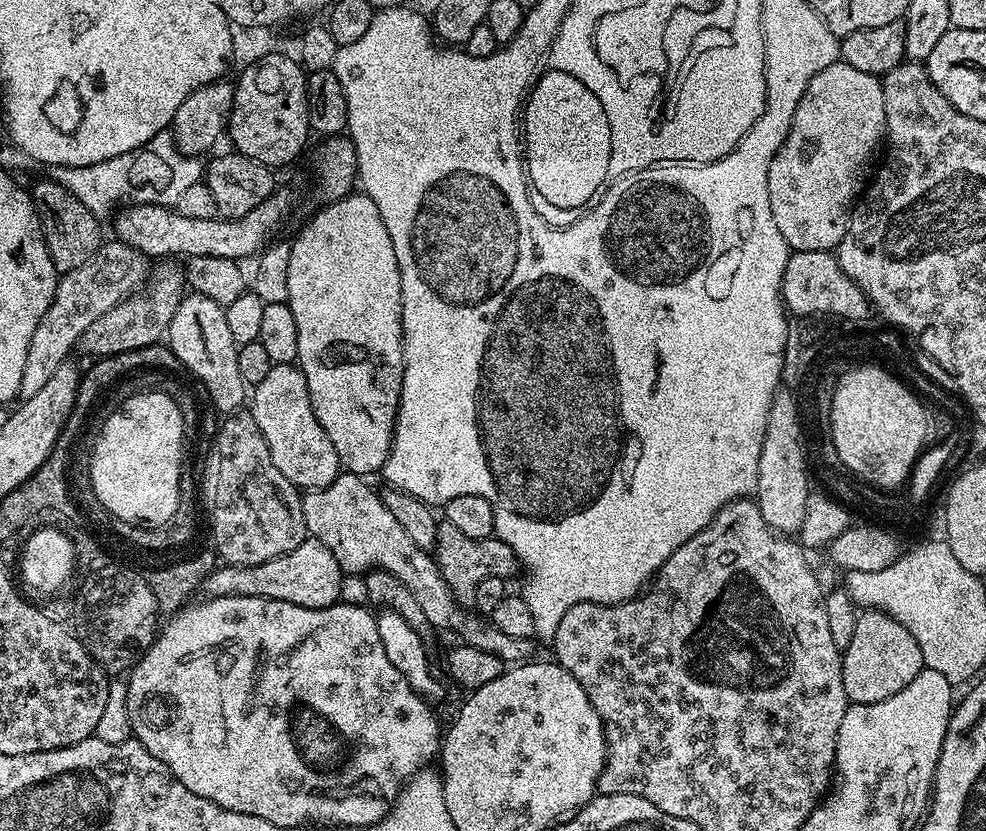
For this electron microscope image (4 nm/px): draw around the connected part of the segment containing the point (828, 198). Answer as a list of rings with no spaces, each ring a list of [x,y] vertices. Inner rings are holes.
[[[837,62],[826,66],[826,70],[818,70],[818,74],[810,78],[810,86],[806,86],[798,110],[794,110],[790,134],[768,167],[770,214],[774,214],[774,226],[778,226],[778,234],[786,238],[792,252],[827,252],[839,245],[862,186],[869,183],[876,147],[885,143],[887,131],[886,98],[881,77]]]

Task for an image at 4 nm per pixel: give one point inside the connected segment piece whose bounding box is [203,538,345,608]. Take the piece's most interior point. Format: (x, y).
(309, 575)

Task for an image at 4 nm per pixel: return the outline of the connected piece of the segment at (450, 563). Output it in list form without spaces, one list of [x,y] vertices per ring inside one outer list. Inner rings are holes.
[[[447,522],[438,523],[434,559],[440,568],[442,578],[446,580],[446,586],[450,586],[452,596],[461,606],[475,605],[478,586],[486,578],[491,576],[508,578],[511,577],[511,572],[518,568],[514,550],[510,550],[510,546],[506,546],[506,542],[497,540],[495,535],[487,536],[484,540],[470,538]]]

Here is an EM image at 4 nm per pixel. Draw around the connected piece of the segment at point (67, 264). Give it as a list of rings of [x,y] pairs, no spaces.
[[[41,178],[36,185],[31,185],[32,201],[36,207],[36,213],[42,226],[42,234],[46,246],[50,250],[50,258],[54,262],[57,273],[63,274],[74,270],[78,266],[86,263],[100,247],[102,237],[100,237],[101,221],[66,186],[47,178]]]

